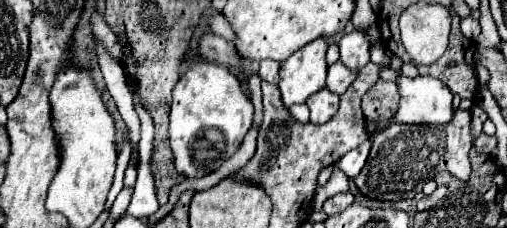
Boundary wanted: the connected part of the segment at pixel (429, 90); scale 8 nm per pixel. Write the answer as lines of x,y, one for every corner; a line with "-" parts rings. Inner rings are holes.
401,77
399,93
401,103
393,123
425,123
447,125
453,115
453,93
435,77

